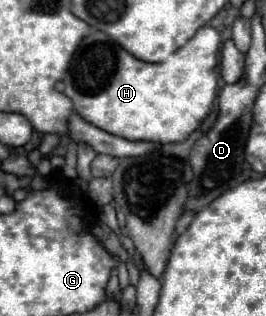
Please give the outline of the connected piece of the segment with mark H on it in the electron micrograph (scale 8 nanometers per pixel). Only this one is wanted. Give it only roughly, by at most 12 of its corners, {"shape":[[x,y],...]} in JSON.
{"shape":[[213,26],[165,62],[107,34],[77,48],[65,94],[93,126],[183,142],[217,94]]}

